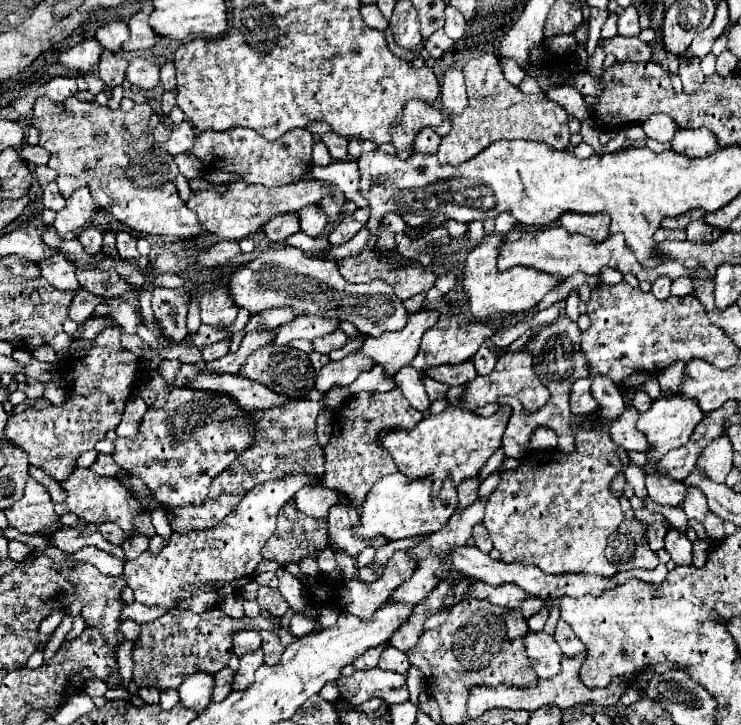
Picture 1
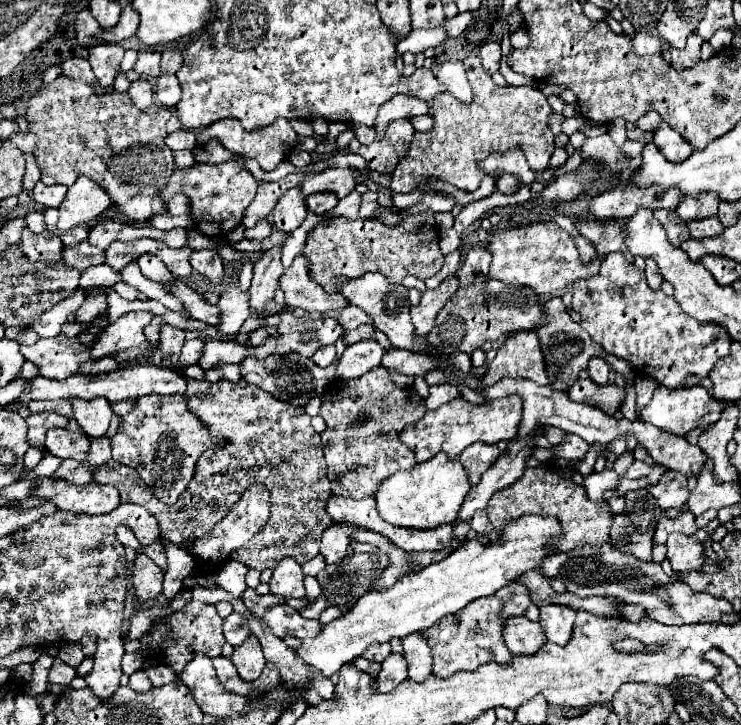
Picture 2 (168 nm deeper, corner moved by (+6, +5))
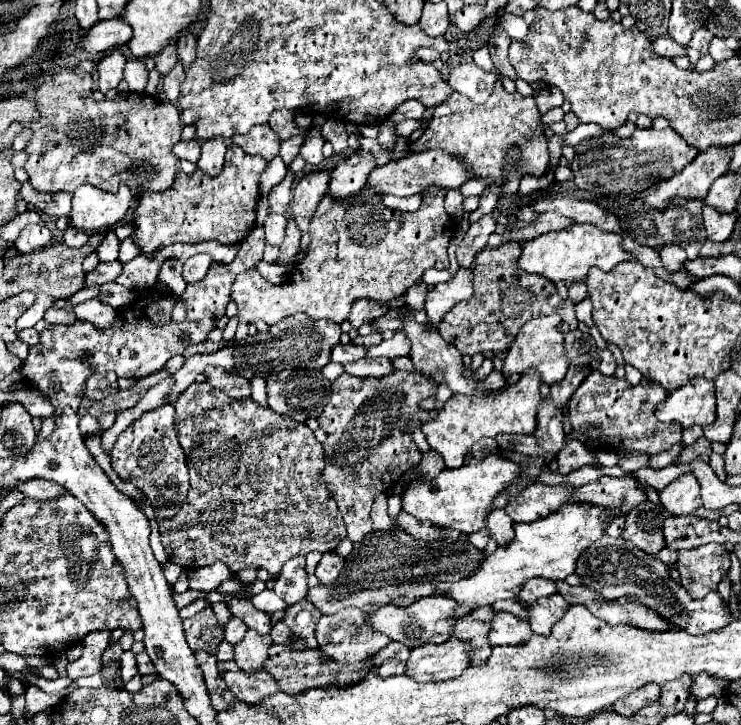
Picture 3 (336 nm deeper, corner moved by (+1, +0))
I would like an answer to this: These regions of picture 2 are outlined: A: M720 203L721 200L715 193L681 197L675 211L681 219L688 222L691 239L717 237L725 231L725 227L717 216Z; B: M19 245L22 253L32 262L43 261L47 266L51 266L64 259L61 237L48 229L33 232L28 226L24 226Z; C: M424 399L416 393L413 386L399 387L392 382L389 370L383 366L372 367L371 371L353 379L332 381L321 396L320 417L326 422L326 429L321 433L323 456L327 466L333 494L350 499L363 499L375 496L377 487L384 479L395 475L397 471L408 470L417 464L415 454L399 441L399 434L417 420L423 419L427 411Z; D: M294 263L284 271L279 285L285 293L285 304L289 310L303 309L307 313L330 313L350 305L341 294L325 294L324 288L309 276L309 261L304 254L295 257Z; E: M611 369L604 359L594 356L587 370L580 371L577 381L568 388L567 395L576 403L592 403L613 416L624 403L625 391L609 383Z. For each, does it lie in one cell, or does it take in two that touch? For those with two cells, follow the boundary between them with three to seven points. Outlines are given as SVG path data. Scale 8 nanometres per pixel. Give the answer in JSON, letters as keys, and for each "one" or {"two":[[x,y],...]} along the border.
{"A":{"two":[[716,215],[702,218],[688,222]]},"B":"one","C":"one","D":"one","E":{"two":[[587,369],[594,382],[608,383]]}}

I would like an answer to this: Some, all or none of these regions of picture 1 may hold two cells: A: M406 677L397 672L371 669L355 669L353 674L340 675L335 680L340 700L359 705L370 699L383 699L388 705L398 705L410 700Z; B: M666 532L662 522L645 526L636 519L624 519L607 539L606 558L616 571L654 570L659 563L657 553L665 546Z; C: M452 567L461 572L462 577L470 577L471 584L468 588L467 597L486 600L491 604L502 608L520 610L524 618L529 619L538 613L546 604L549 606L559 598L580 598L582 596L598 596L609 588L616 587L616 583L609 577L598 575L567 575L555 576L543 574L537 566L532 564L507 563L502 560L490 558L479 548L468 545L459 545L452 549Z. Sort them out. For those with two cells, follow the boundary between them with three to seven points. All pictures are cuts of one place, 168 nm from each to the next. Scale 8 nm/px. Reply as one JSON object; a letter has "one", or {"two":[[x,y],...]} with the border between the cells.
{"A":"one","B":{"two":[[647,526],[645,531],[647,545],[656,553]]},"C":{"two":[[471,581],[477,579],[492,585],[515,583],[546,603]]}}

